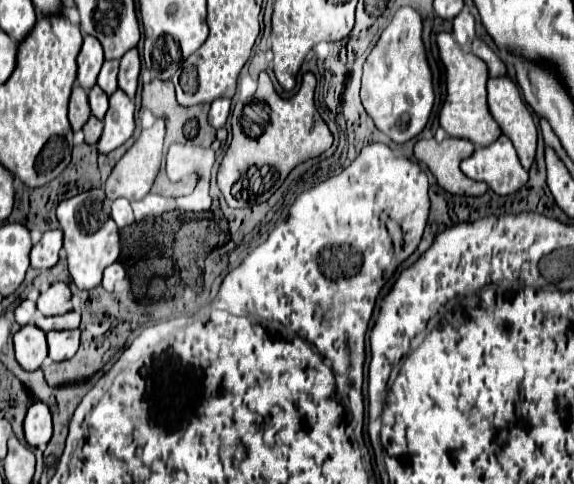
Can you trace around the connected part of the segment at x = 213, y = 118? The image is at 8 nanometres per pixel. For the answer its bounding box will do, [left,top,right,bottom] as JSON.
[209,98,231,128]

